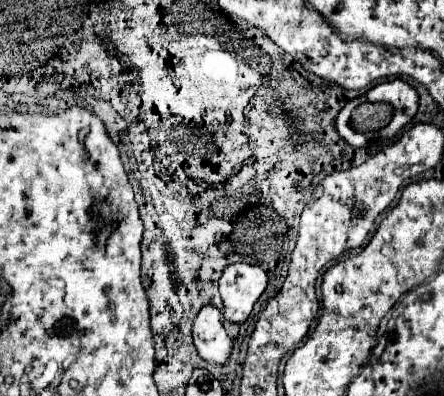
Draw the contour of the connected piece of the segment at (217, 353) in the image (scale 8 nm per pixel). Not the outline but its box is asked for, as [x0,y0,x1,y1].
[193,305,233,365]

